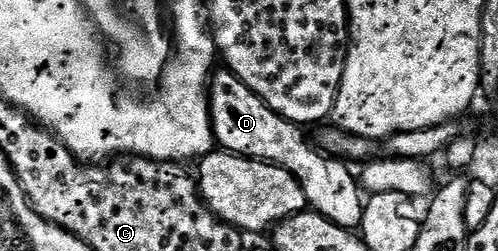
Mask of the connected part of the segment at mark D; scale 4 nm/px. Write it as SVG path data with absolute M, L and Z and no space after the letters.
M228 70L214 71L207 85L207 91L209 93L207 111L213 119L213 138L224 151L236 152L238 156L246 156L252 160L266 160L269 164L287 170L297 179L299 186L303 186L305 203L312 211L318 212L320 216L326 216L332 224L340 228L360 229L366 197L363 195L362 186L354 169L346 161L339 160L336 156L326 156L315 144L313 148L312 142L305 137L306 129L302 125L293 124L275 110L271 110L271 106L267 106L263 98L259 98L259 94L248 88L235 73Z

